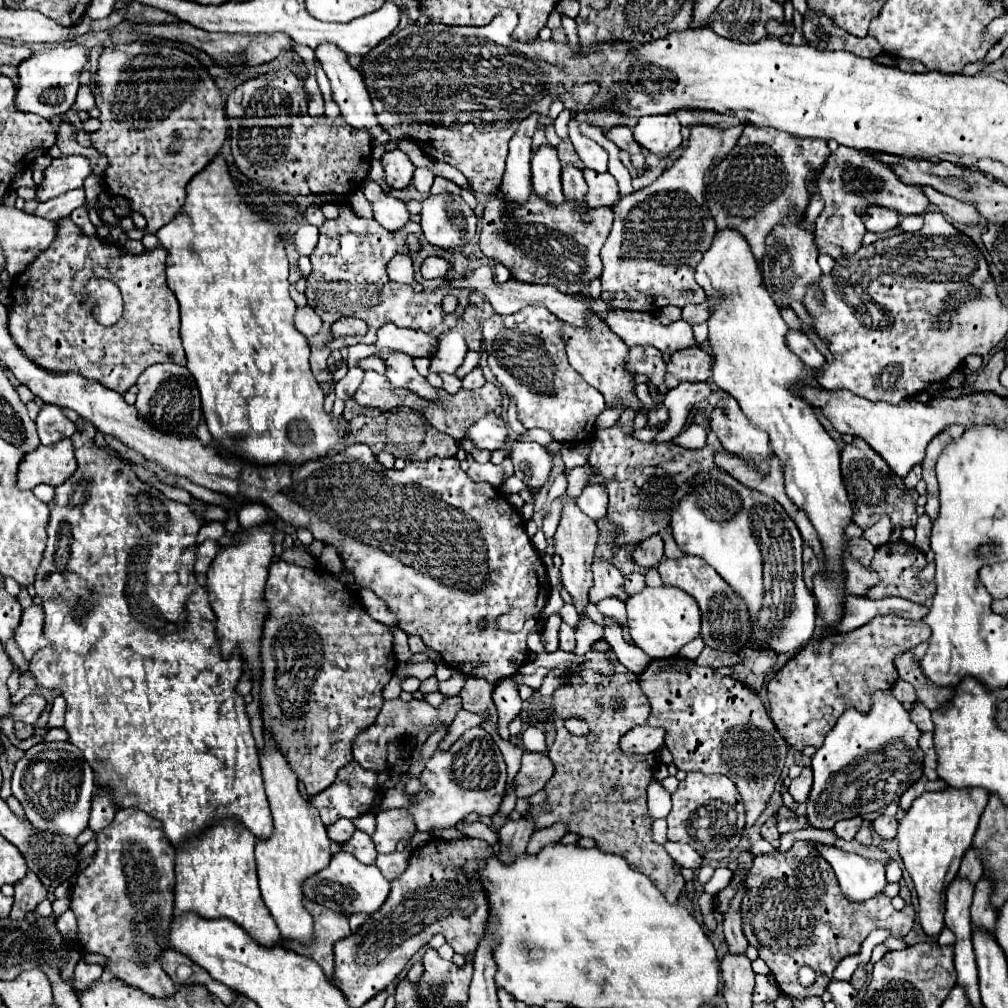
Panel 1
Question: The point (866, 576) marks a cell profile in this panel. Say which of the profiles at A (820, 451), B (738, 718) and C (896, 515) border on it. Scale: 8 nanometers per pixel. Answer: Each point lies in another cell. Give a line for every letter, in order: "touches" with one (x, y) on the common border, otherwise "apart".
A: touches (843, 571)
B: apart
C: apart

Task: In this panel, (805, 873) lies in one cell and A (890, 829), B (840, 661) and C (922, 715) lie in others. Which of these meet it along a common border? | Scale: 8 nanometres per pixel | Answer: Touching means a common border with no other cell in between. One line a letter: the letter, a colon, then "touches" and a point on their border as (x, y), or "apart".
A: apart
B: apart
C: apart

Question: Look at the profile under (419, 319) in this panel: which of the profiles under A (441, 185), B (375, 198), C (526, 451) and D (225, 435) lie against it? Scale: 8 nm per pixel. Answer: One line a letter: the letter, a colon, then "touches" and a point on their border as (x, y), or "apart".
A: apart
B: touches (385, 227)
C: apart
D: touches (316, 380)

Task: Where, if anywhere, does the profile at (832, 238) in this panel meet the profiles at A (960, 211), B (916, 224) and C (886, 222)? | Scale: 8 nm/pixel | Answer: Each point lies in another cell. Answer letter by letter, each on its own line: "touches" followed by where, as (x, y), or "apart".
A: touches (925, 195)
B: touches (911, 214)
C: touches (876, 205)

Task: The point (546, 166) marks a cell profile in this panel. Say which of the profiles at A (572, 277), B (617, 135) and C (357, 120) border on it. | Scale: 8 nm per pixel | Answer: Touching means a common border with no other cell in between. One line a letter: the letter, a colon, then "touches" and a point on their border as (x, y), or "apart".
A: touches (547, 201)
B: apart
C: apart

